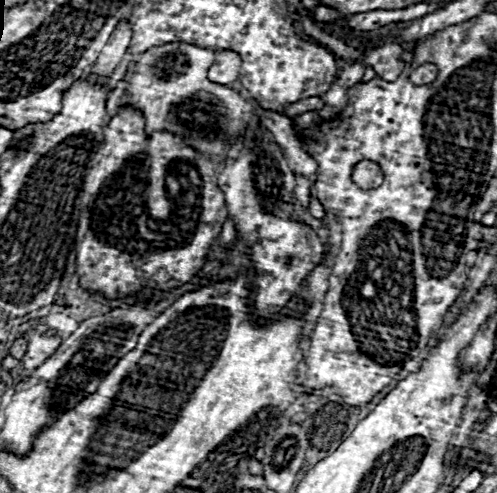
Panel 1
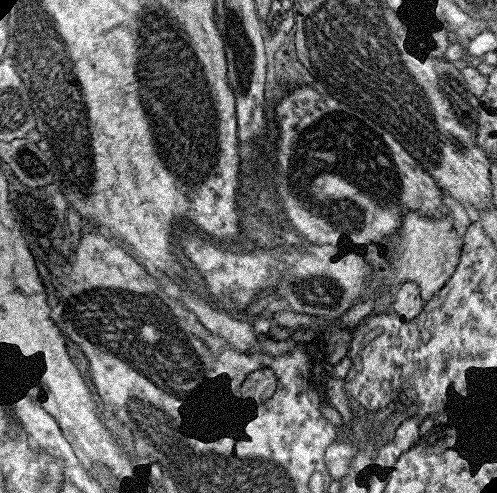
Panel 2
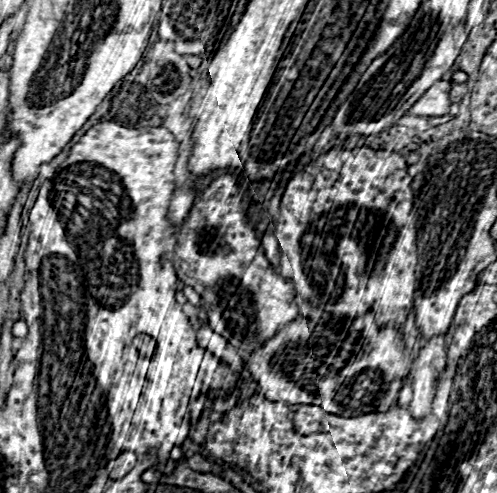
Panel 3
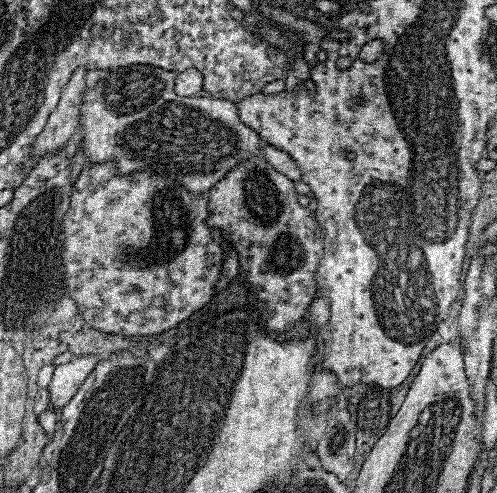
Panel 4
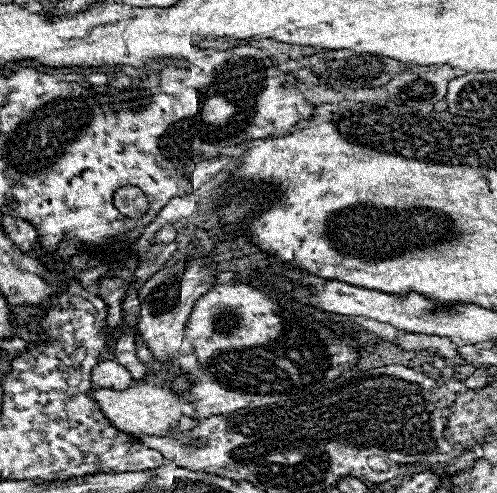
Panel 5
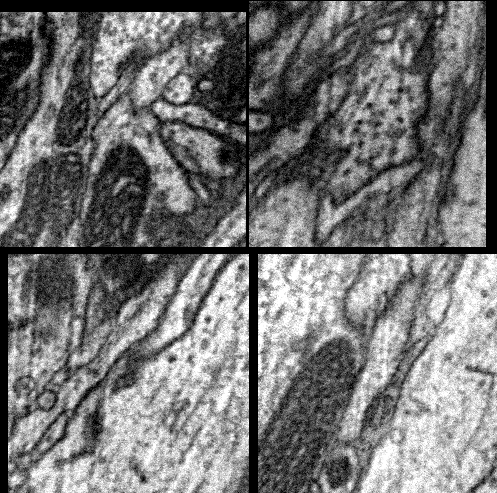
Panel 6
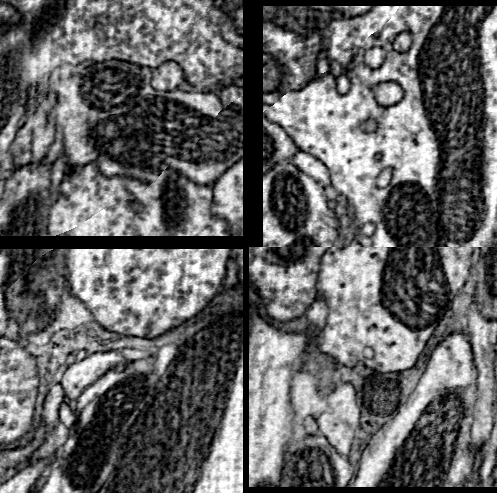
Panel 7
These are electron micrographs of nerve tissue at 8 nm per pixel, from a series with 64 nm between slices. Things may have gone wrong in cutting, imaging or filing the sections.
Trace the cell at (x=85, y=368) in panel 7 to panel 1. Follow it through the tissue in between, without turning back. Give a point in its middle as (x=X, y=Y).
(x=41, y=346)

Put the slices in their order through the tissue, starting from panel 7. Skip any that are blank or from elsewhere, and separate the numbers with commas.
7, 4, 3, 1, 2, 5, 6

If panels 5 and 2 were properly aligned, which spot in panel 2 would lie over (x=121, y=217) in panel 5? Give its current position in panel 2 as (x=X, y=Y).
(x=277, y=382)

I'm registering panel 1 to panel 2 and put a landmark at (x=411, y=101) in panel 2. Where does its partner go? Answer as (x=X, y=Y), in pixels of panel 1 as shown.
(x=44, y=182)

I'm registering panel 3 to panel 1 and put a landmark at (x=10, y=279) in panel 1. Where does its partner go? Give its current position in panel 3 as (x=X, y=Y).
(x=471, y=155)

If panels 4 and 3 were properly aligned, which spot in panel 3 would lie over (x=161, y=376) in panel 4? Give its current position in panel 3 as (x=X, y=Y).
(x=332, y=102)

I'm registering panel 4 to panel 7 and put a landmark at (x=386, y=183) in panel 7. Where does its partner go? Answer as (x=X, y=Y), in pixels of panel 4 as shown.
(x=359, y=182)

